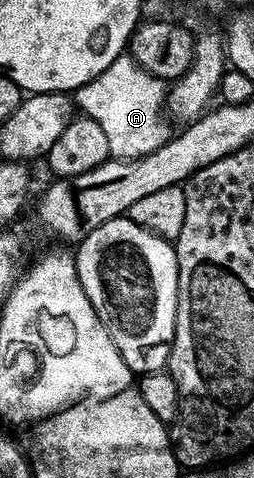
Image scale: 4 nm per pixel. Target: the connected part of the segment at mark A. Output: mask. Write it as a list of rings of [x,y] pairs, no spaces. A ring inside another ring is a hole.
[[[124,52],[109,64],[109,68],[105,68],[105,72],[101,72],[101,76],[74,91],[73,101],[86,117],[97,120],[97,124],[105,128],[105,136],[109,136],[111,145],[111,158],[126,160],[143,158],[171,141],[173,131],[163,119],[168,93],[169,86],[164,79],[149,73],[130,53]]]

